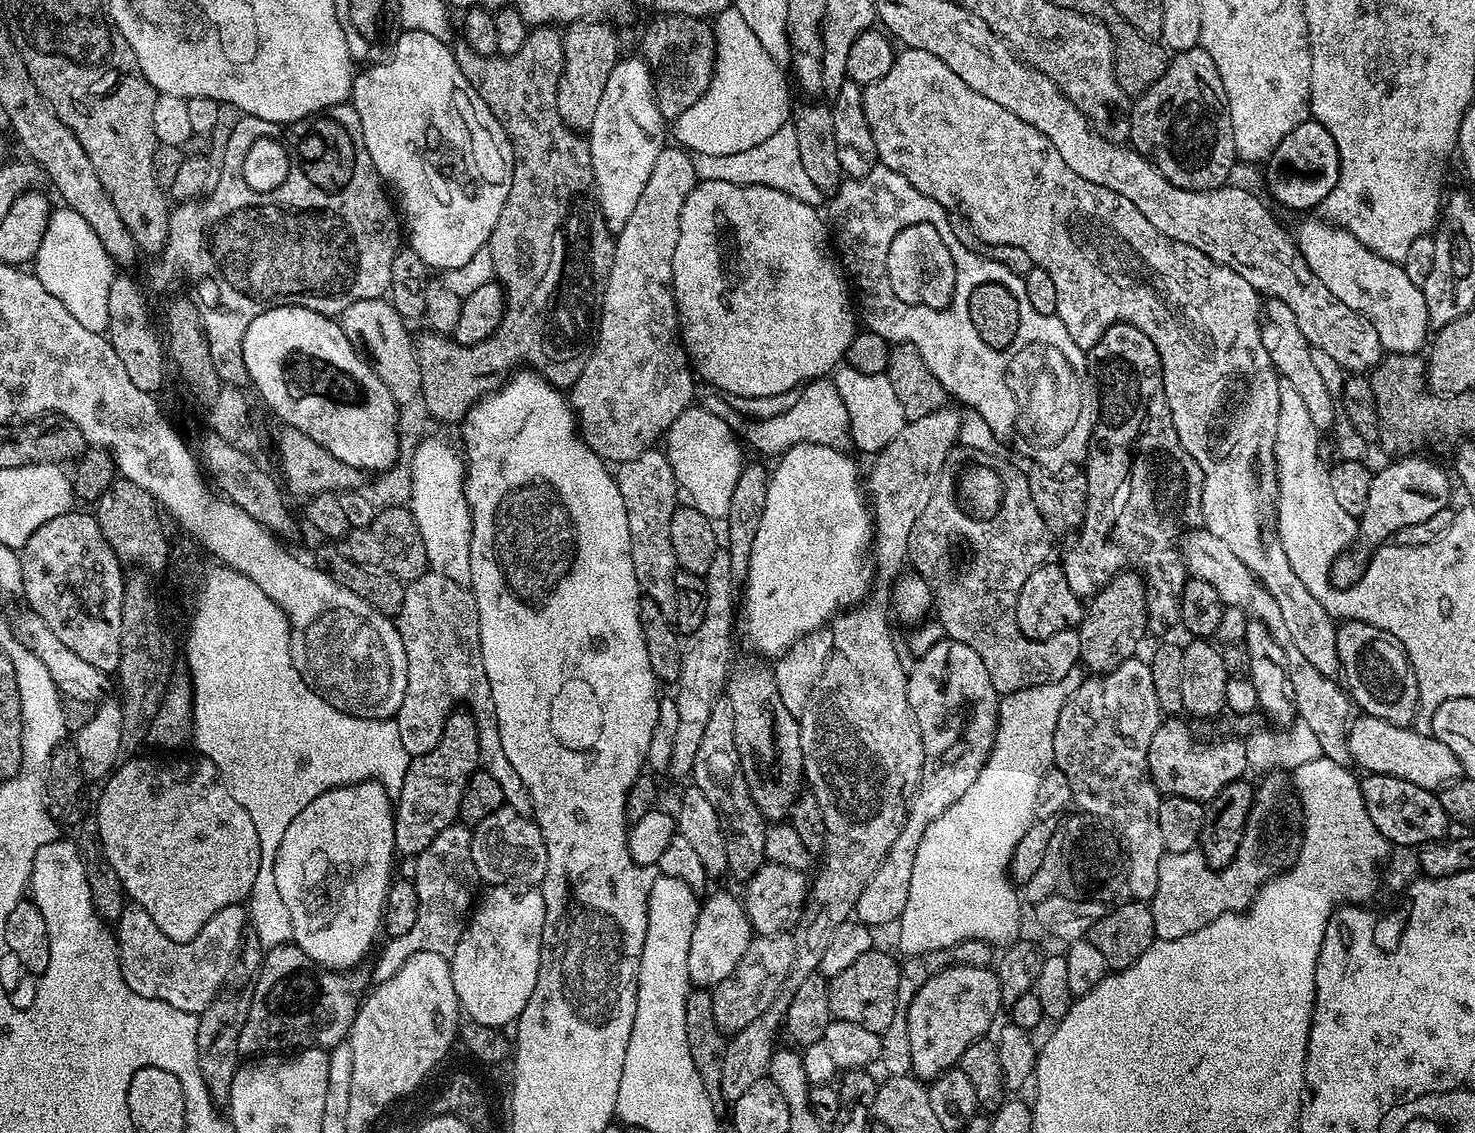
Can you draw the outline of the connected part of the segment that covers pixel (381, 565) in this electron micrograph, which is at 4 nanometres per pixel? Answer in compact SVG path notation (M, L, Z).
M407 507L377 511L370 528L353 528L339 541L338 547L358 566L373 568L375 572L389 572L405 582L416 580L429 571L426 542L418 534L418 526Z

